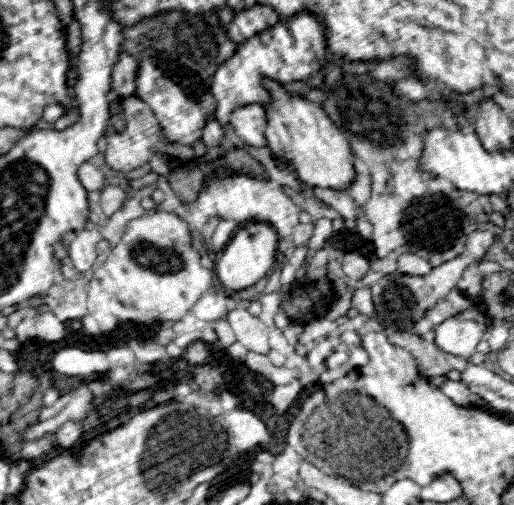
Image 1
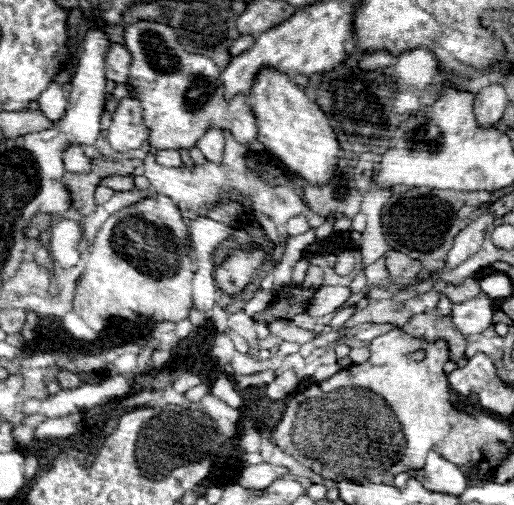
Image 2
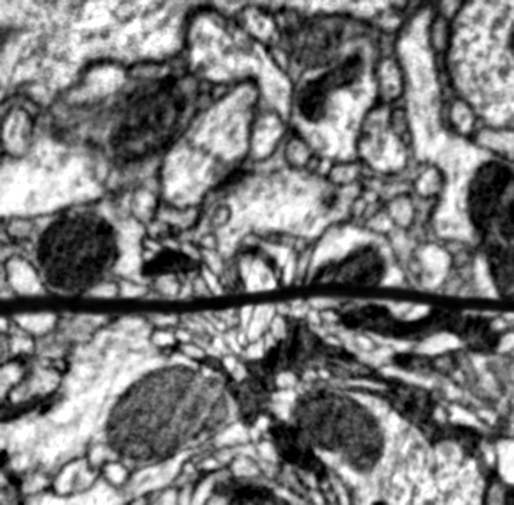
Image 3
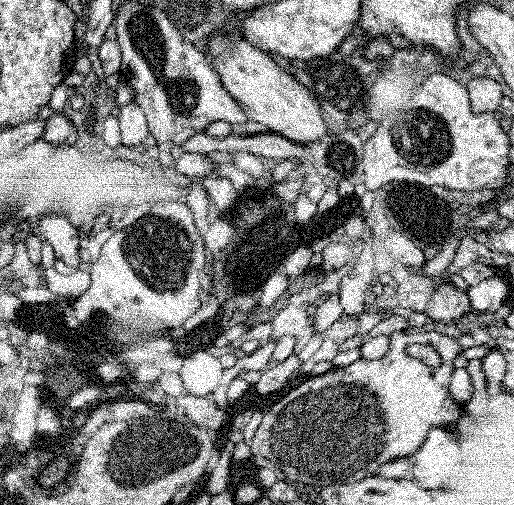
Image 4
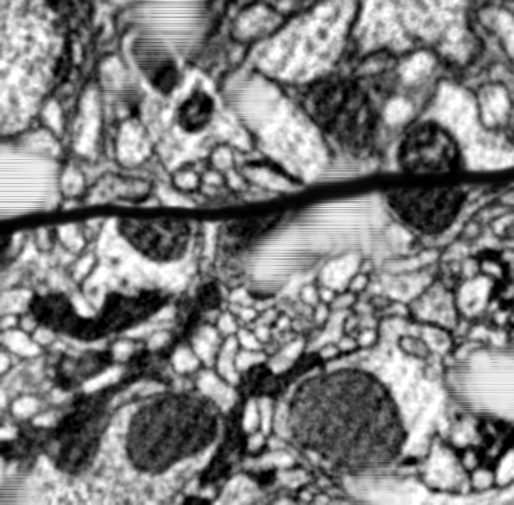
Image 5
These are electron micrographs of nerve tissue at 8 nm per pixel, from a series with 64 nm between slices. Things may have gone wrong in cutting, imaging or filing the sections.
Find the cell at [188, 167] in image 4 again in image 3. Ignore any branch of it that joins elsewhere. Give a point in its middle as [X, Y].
[345, 174]

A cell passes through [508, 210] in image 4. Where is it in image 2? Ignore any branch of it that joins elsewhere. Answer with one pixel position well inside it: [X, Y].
[469, 242]

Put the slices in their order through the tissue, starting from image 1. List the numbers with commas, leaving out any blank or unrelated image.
1, 3, 2, 5, 4

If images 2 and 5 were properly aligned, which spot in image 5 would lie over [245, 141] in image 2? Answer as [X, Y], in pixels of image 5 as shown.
[249, 155]

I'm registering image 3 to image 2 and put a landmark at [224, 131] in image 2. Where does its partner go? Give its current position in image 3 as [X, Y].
[284, 143]

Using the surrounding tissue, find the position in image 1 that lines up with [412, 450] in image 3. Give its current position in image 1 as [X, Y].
[101, 469]

